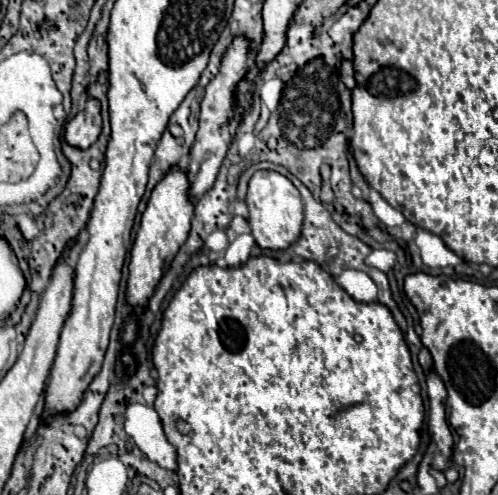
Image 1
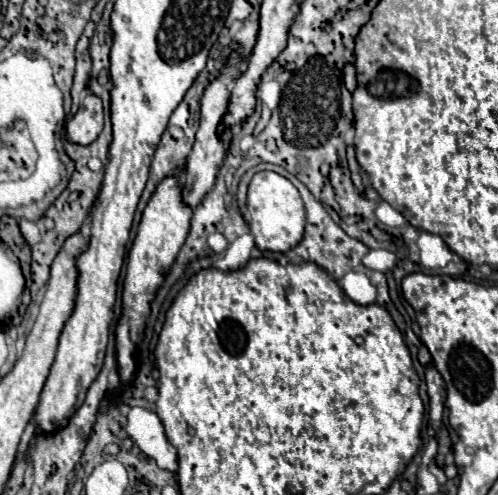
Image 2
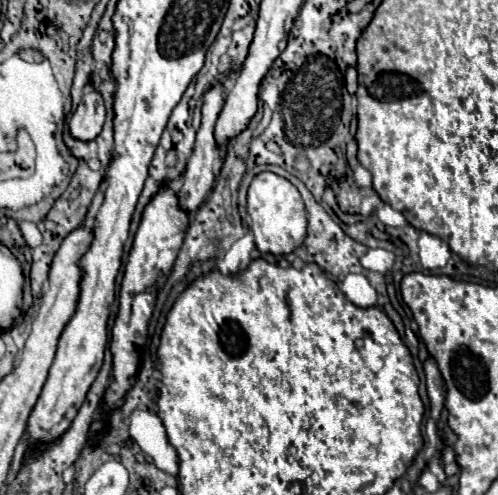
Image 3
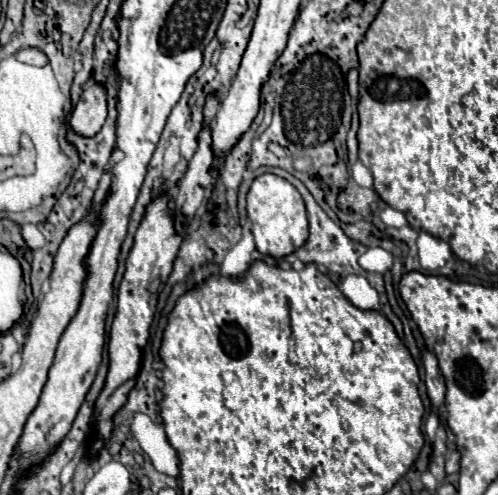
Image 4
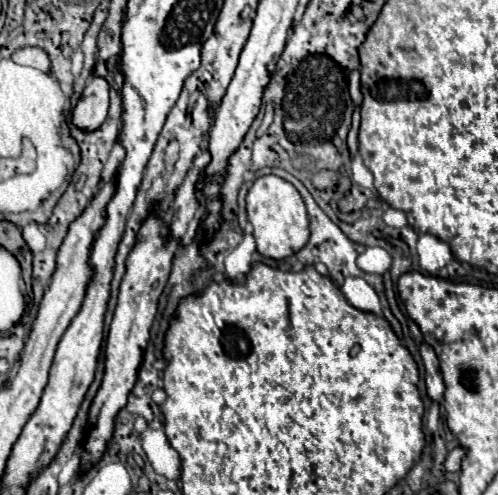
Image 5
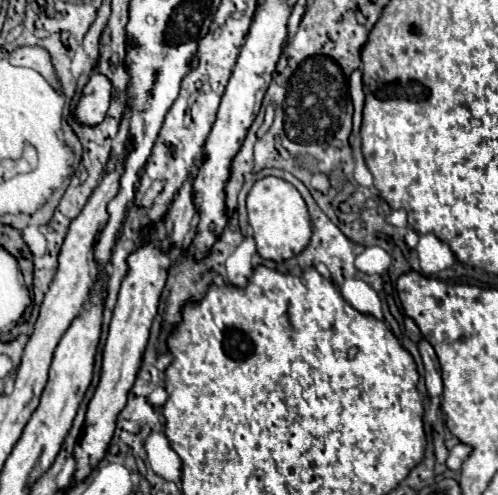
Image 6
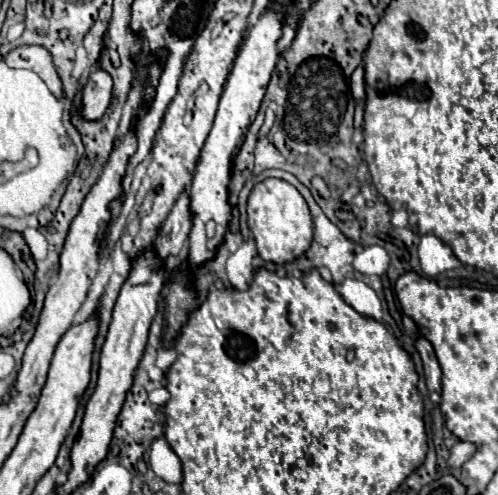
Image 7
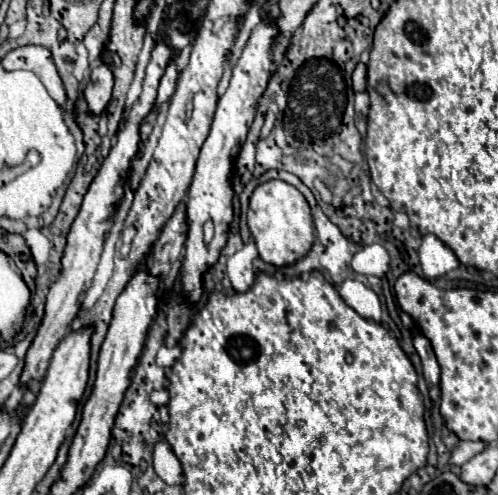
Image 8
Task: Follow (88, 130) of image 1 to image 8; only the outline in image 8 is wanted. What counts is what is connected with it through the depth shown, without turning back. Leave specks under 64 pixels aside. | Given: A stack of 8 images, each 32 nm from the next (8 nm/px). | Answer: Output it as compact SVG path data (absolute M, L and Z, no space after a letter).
M96 64L92 68L90 82L84 88L84 98L88 104L90 116L100 116L106 110L106 106L112 98L112 86L114 86L112 72L108 72L108 68L104 68L104 64Z

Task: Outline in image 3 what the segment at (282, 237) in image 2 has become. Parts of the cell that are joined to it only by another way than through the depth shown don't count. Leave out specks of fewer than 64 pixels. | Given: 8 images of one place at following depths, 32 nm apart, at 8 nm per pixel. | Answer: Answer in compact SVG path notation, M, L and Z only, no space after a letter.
M260 172L248 188L248 214L252 218L250 232L256 238L256 248L270 254L288 254L300 246L306 232L304 202L296 186L274 172Z

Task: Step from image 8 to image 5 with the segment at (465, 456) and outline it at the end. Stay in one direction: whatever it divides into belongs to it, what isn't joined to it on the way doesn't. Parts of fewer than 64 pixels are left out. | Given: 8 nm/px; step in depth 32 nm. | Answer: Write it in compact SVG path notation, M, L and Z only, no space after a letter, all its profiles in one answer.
M454 448L448 458L446 458L446 470L448 472L458 472L460 470L460 460L464 456L464 448Z

